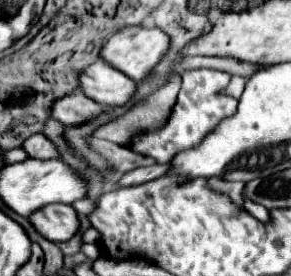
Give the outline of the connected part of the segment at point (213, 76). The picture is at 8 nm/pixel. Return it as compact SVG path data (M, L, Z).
M219 69L185 71L179 97L169 113L167 123L155 131L135 133L127 147L139 155L153 157L157 163L167 163L175 153L189 149L191 145L197 145L201 141L201 137L205 137L207 131L211 131L221 121L221 117L235 113L237 99L233 99L231 95L225 93L229 81L231 81L231 73L225 73Z

